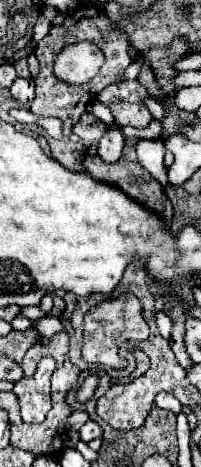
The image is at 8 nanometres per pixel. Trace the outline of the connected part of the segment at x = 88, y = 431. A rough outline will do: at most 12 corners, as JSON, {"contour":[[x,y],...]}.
{"contour":[[94,420],[80,428],[84,442],[100,438],[102,428]]}

